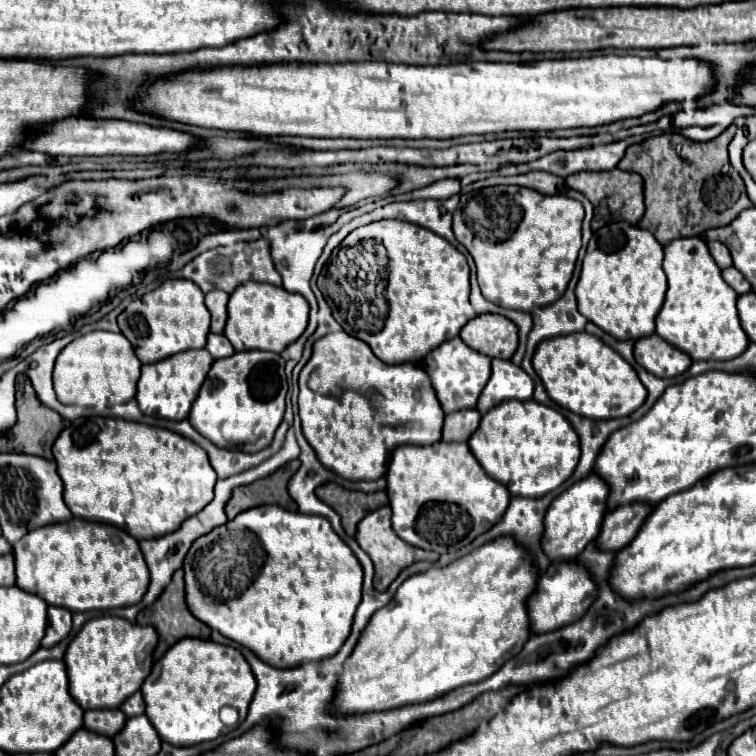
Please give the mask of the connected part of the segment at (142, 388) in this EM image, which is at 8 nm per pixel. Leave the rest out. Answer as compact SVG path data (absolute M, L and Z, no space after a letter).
M186 350L164 358L154 364L142 366L142 376L138 380L138 394L136 402L140 410L148 416L158 416L164 420L184 420L190 414L192 402L196 400L200 386L212 366L214 358L210 358L208 350Z

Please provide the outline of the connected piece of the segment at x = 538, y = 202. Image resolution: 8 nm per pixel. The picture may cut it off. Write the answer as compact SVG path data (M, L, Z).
M492 186L492 188L482 188L482 190L476 190L476 192L462 194L460 196L458 210L454 212L454 234L456 234L456 240L470 252L470 256L476 262L476 268L478 268L478 284L480 284L482 296L486 300L502 306L502 308L530 312L532 308L548 306L548 304L556 302L566 292L566 286L568 286L568 282L572 278L572 272L574 272L574 266L576 266L578 250L582 248L582 220L584 220L584 208L582 208L582 204L578 200L568 198L568 196L562 196L562 194L546 196L546 194L540 194L540 192L532 190L532 188L522 188L522 186Z

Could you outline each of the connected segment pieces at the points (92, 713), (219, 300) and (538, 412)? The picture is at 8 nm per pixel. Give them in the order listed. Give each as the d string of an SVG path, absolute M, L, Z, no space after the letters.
M88 710L84 714L84 728L104 732L110 738L122 730L124 722L126 714L122 714L122 710Z
M212 290L212 292L206 294L206 308L212 314L212 332L214 334L224 334L226 304L228 304L228 294L226 292Z
M506 400L494 406L488 414L482 416L478 430L470 436L468 446L482 468L500 484L504 484L512 496L526 496L526 498L540 498L552 490L556 490L562 482L566 482L580 458L580 442L578 434L570 426L570 422L556 410L538 404L534 400Z

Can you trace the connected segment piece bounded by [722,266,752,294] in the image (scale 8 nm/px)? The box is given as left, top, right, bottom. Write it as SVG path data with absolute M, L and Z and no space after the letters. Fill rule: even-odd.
M730 266L730 268L726 268L726 270L722 270L722 278L738 292L738 294L746 294L746 292L750 292L752 290L752 286L750 286L750 282L734 268L734 266Z

